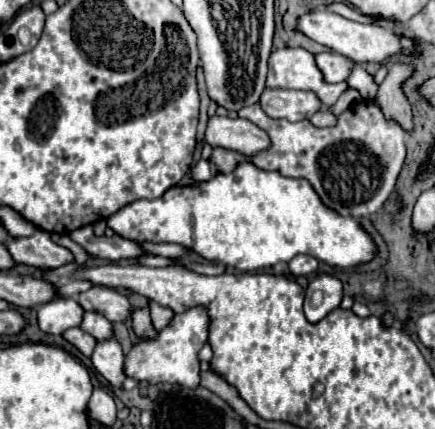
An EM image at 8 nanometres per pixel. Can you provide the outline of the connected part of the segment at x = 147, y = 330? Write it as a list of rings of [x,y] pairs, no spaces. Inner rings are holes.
[[[133,308],[133,316],[131,316],[131,322],[133,322],[133,332],[137,336],[147,336],[147,338],[153,338],[155,336],[155,328],[151,324],[151,318],[147,316],[149,314],[149,308]]]

